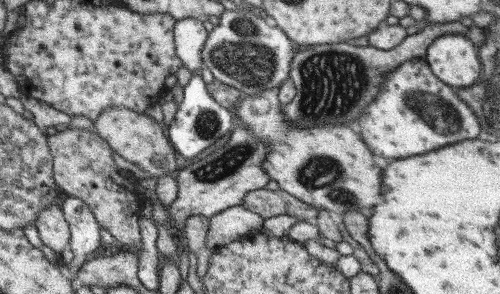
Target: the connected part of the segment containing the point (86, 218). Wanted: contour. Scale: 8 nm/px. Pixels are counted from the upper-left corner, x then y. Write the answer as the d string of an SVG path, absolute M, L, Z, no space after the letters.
M63 196L59 206L70 229L69 249L72 259L68 265L81 267L87 259L100 252L100 225L90 207L78 197Z

